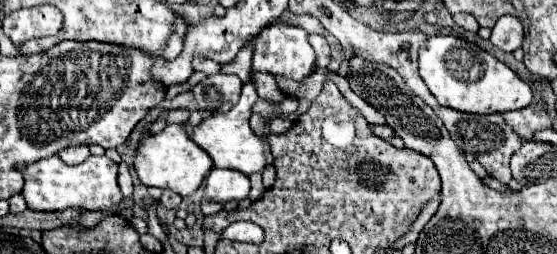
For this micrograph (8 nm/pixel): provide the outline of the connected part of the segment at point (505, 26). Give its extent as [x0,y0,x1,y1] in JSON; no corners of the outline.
[490,16,524,52]

